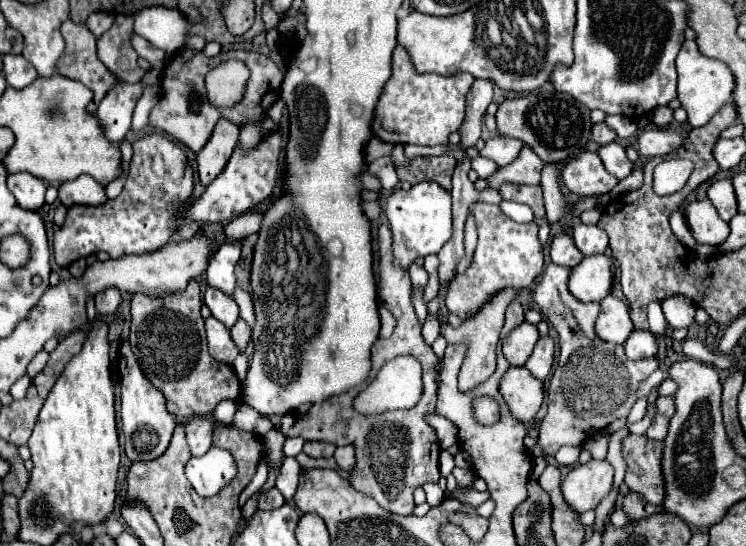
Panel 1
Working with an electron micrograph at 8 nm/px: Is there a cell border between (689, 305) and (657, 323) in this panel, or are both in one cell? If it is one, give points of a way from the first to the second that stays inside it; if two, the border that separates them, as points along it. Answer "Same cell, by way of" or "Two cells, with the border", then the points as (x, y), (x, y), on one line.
Two cells, with the border (662, 301), (663, 314), (667, 319), (668, 325)

